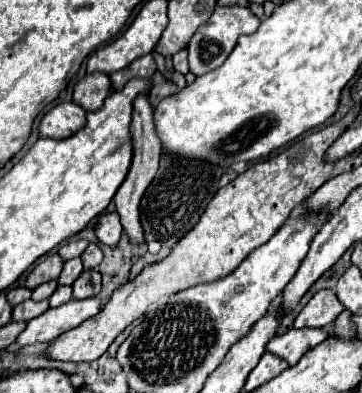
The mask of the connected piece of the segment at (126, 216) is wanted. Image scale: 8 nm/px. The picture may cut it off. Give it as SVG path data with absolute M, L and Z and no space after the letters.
M139 95L135 99L135 109L133 109L133 121L131 121L131 137L133 137L133 163L131 163L131 169L129 169L129 175L125 177L123 185L119 187L119 191L115 193L115 207L117 207L117 213L121 217L121 225L123 229L127 231L127 237L133 245L141 245L145 241L145 233L141 229L141 223L139 223L139 201L147 189L147 185L153 181L155 173L157 173L157 167L159 167L159 155L161 155L161 141L157 137L157 129L155 129L155 123L153 123L153 111L151 111L151 105L149 105L149 99L147 95Z

